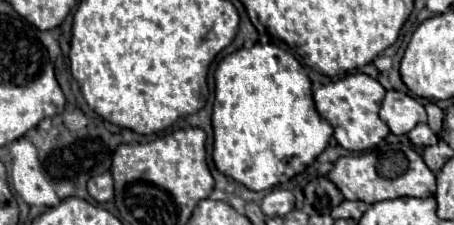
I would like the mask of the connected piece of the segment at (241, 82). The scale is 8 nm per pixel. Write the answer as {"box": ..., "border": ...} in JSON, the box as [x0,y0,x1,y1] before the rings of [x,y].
{"box":[212,43,332,192],"border":[[[256,43],[252,48],[240,48],[218,64],[214,80],[216,98],[212,110],[214,128],[212,160],[224,176],[234,178],[248,190],[256,192],[268,190],[280,182],[290,180],[294,174],[306,170],[316,160],[316,156],[328,146],[332,126],[318,114],[312,100],[310,78],[306,70],[300,66],[300,62],[288,50],[272,43]]]}

